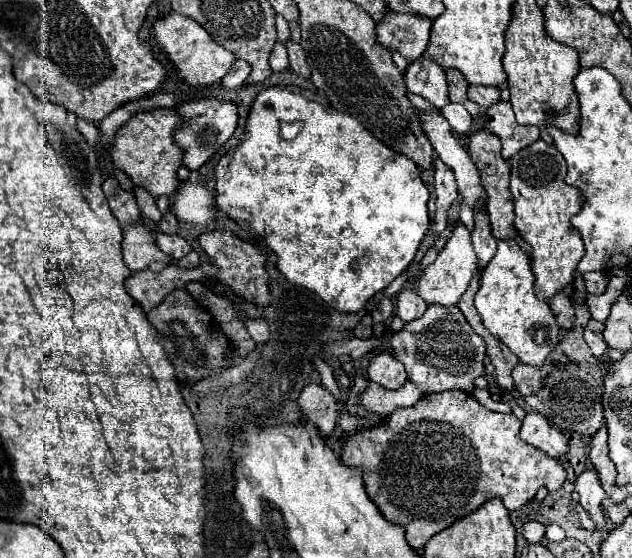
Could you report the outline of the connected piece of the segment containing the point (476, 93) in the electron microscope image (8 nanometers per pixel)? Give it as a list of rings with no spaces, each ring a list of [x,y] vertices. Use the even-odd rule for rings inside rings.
[[[469,86],[469,100],[477,102],[481,108],[493,106],[499,100],[501,90],[495,86]]]

